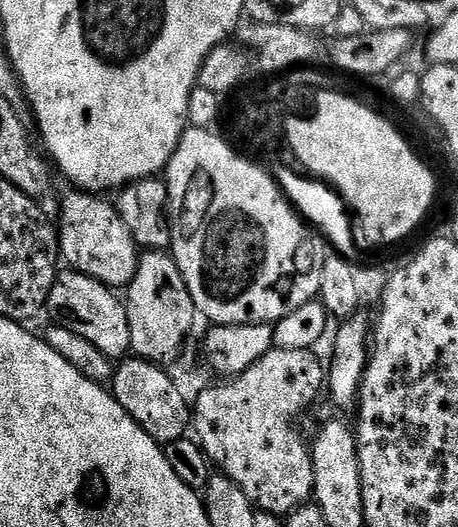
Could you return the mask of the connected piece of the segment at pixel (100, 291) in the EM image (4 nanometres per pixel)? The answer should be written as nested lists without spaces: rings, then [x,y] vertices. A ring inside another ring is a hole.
[[[65,269],[60,272],[55,281],[55,285],[49,294],[47,304],[47,315],[53,318],[52,322],[63,329],[71,329],[71,333],[79,333],[79,337],[84,337],[86,341],[91,341],[99,353],[103,353],[108,359],[121,361],[130,354],[129,331],[128,331],[128,313],[126,304],[116,299],[114,288],[106,287],[100,281],[91,276],[84,275],[82,272],[72,269]]]

